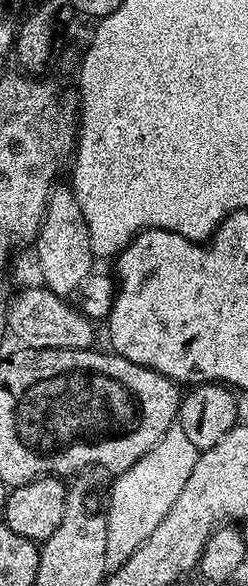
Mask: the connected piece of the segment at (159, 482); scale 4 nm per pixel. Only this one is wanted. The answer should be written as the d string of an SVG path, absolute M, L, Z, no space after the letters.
M173 427L165 431L161 440L141 459L137 459L129 471L118 474L112 480L115 482L111 485L111 498L105 508L105 559L108 570L120 569L125 559L129 559L129 555L133 555L133 551L137 551L149 535L153 535L153 530L161 527L161 519L169 515L169 507L173 507L177 495L181 495L185 479L189 479L200 452L200 449L193 447L183 429Z

